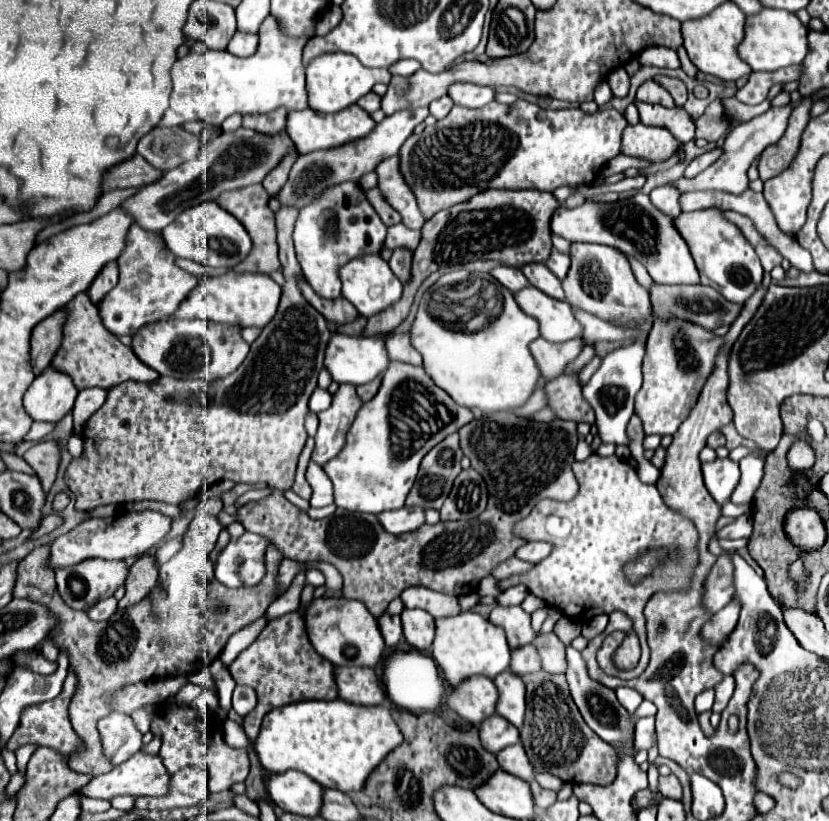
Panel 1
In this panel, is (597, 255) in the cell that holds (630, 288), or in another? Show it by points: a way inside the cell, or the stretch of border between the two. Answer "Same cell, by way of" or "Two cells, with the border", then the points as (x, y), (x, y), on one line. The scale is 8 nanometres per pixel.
Same cell, by way of (612, 272)

